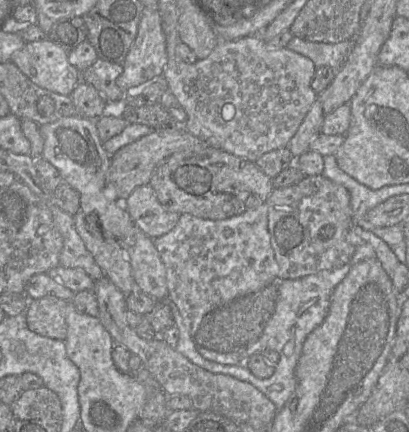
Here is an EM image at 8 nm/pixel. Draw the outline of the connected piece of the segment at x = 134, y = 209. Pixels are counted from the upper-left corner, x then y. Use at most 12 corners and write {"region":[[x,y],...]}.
{"region":[[149,184],[122,203],[151,239],[170,232],[180,214],[160,204]]}

